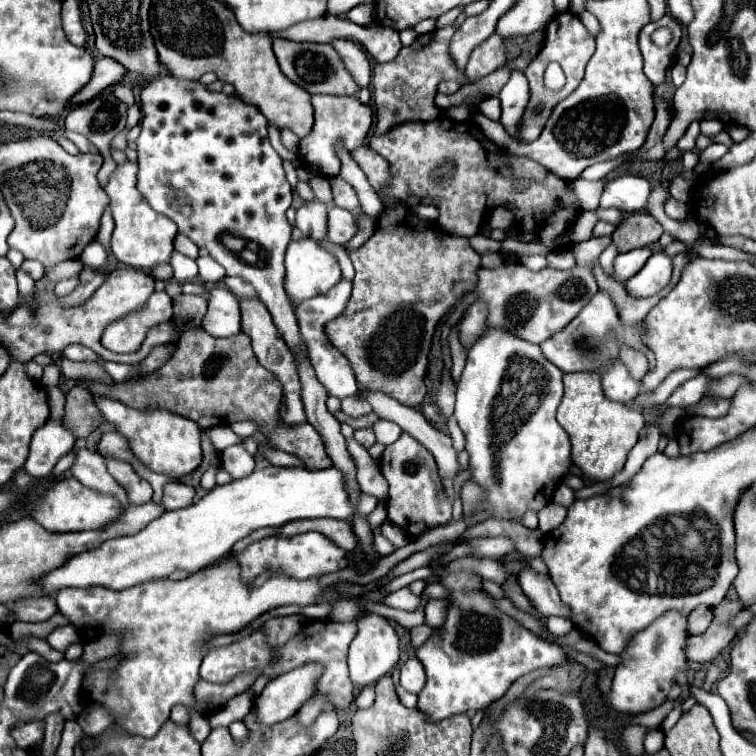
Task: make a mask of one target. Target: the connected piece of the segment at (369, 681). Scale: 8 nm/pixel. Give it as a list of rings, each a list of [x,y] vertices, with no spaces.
[[[374,613],[364,615],[358,621],[358,635],[350,643],[350,653],[348,653],[348,667],[350,667],[350,679],[356,689],[376,685],[380,677],[384,677],[388,671],[396,667],[400,661],[400,645],[398,645],[398,635],[392,629],[392,625]]]

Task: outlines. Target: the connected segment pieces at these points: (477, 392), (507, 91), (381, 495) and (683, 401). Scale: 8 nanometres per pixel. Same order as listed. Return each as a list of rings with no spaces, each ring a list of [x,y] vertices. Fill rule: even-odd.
[[[488,329],[488,333],[484,337],[480,337],[468,351],[468,359],[466,359],[466,367],[460,375],[460,381],[458,381],[458,391],[456,391],[456,409],[454,409],[454,417],[458,421],[458,427],[462,429],[464,437],[466,437],[466,451],[470,455],[470,481],[474,481],[476,485],[480,485],[486,493],[486,499],[482,503],[480,509],[476,509],[474,513],[492,513],[494,519],[508,519],[508,521],[522,521],[524,513],[526,511],[540,511],[542,507],[546,507],[552,499],[552,493],[556,489],[556,485],[564,479],[564,475],[570,473],[570,467],[572,467],[572,455],[570,455],[570,439],[566,435],[566,431],[558,425],[556,421],[556,409],[560,405],[560,399],[562,399],[562,371],[554,365],[554,363],[548,363],[548,359],[542,355],[542,349],[538,345],[532,345],[532,343],[526,343],[518,337],[514,337],[512,333],[504,331],[504,329]]]
[[[512,69],[510,81],[502,87],[498,97],[502,101],[500,123],[504,125],[504,129],[510,135],[514,135],[518,131],[520,117],[522,117],[522,113],[526,109],[526,103],[528,103],[528,97],[530,97],[530,89],[528,89],[528,81],[526,81],[524,71]]]
[[[354,437],[346,439],[346,445],[348,445],[348,451],[358,465],[356,479],[358,479],[360,489],[364,489],[364,493],[378,497],[378,501],[386,501],[388,499],[388,483],[386,483],[384,475],[380,473],[378,465],[372,461],[368,451]]]
[[[696,375],[694,379],[686,381],[684,385],[680,385],[672,395],[670,399],[666,401],[668,407],[688,407],[688,405],[694,405],[698,403],[706,391],[708,391],[708,383],[712,383],[706,375]]]

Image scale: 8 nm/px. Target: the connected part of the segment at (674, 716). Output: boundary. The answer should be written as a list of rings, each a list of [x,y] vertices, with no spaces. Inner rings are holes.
[[[678,700],[678,703],[674,707],[674,709],[663,720],[661,727],[664,733],[667,733],[677,723],[678,719],[681,717],[682,704],[683,704],[683,701]]]

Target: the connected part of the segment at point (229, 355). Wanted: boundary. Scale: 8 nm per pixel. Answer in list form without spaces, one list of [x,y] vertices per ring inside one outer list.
[[[204,329],[186,331],[178,339],[174,357],[168,359],[158,371],[124,385],[106,387],[100,383],[90,383],[90,391],[114,397],[134,409],[168,409],[176,415],[192,419],[200,429],[232,425],[234,421],[252,421],[258,425],[258,433],[270,441],[274,449],[300,457],[306,469],[326,469],[332,465],[332,459],[326,455],[322,445],[322,437],[316,433],[316,429],[312,429],[310,423],[292,427],[280,425],[278,409],[282,387],[276,377],[258,363],[248,335],[244,333],[216,339]]]

